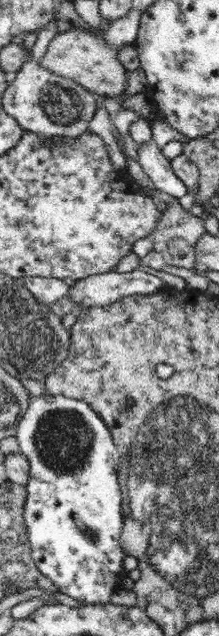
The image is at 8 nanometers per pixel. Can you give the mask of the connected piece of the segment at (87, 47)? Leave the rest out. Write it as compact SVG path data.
M77 27L59 32L49 42L39 64L55 75L72 79L91 93L113 97L121 95L127 87L126 69L119 60L117 52L101 36L92 30Z

